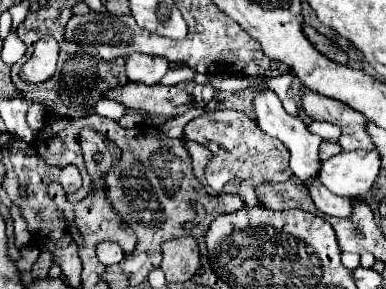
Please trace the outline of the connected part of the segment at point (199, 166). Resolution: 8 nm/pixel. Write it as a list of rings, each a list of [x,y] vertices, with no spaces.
[[[186,142],[186,148],[192,156],[192,162],[194,162],[194,174],[200,182],[204,182],[204,168],[206,164],[210,162],[210,150],[206,150],[204,146],[196,144],[196,142]]]

